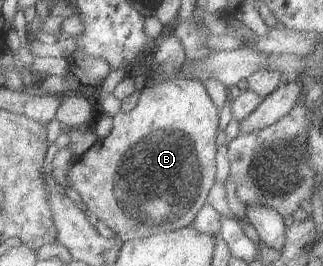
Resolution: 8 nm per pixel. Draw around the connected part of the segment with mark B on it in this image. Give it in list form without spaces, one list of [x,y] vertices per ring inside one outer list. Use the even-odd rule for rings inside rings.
[[[180,77],[176,80],[165,80],[160,82],[150,82],[148,81],[146,86],[141,90],[141,97],[138,103],[138,106],[132,110],[132,112],[129,112],[127,114],[118,114],[115,116],[115,127],[113,128],[112,134],[110,136],[107,136],[106,138],[98,138],[96,142],[85,152],[84,155],[82,155],[74,164],[72,164],[72,167],[70,168],[68,172],[68,180],[69,184],[74,187],[78,192],[81,194],[84,202],[86,202],[87,208],[95,214],[95,216],[98,218],[98,220],[101,220],[107,226],[116,234],[118,235],[125,243],[128,241],[133,241],[136,239],[143,239],[152,235],[157,235],[158,233],[165,233],[168,231],[175,231],[184,227],[190,227],[194,224],[195,219],[200,214],[202,208],[205,207],[206,200],[208,200],[208,194],[210,194],[210,190],[212,190],[212,186],[214,186],[214,170],[216,169],[216,172],[218,172],[218,168],[215,168],[216,162],[216,154],[218,154],[218,134],[220,134],[220,109],[218,108],[218,105],[214,102],[214,99],[210,96],[209,89],[206,88],[206,85],[204,82],[202,82],[200,79],[192,79],[187,77]]]

